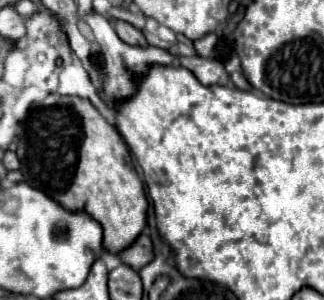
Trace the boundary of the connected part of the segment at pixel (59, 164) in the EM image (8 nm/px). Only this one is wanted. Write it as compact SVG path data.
M60 94L46 96L30 112L22 144L22 150L16 150L16 154L22 164L20 172L24 174L24 182L48 194L64 210L86 212L88 216L92 216L92 220L96 220L104 230L102 246L106 252L120 254L140 236L148 220L148 200L144 194L144 184L132 166L130 150L120 138L118 130L104 120L104 116L90 104L90 100Z

